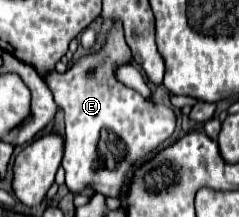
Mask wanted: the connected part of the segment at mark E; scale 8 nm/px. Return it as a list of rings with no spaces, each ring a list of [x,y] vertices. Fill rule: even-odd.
[[[114,20],[98,52],[82,56],[64,74],[52,72],[46,78],[56,104],[64,110],[66,152],[62,166],[66,170],[66,186],[74,194],[90,186],[94,192],[120,198],[134,164],[148,160],[174,132],[176,114],[170,106],[148,102],[136,90],[116,80],[116,70],[130,62],[132,52],[124,40],[122,24]]]

